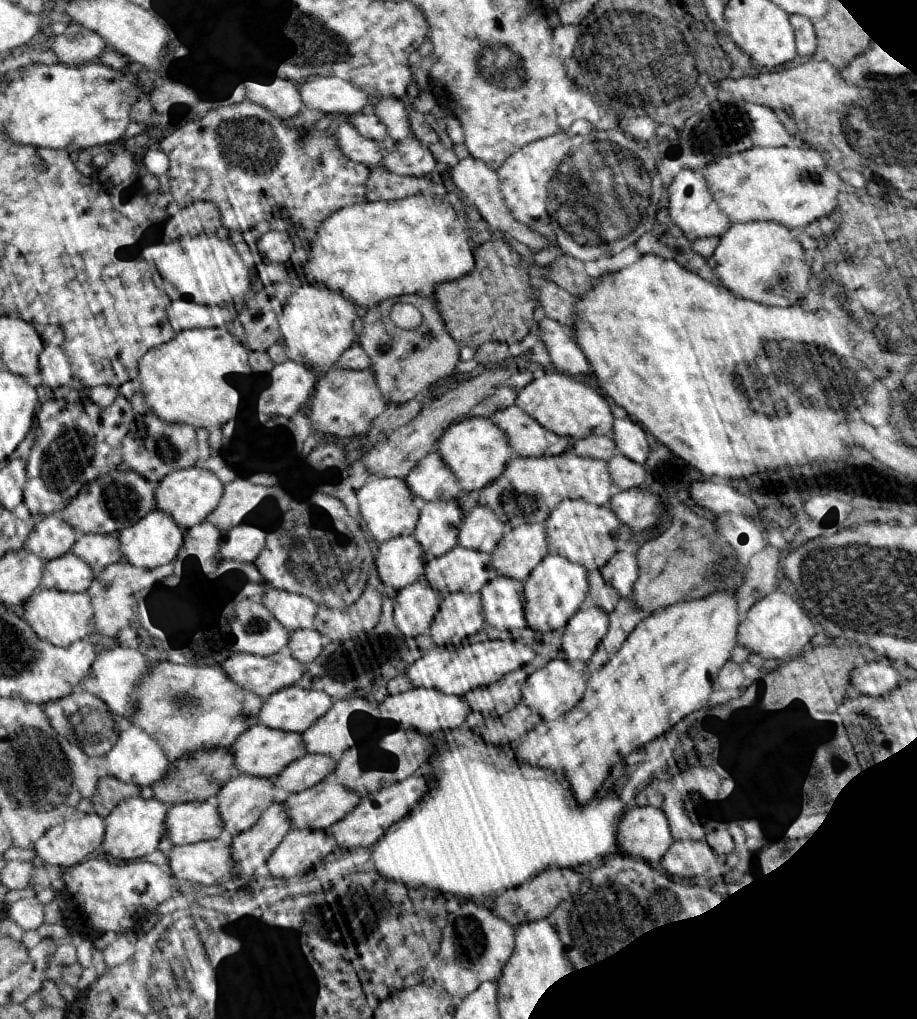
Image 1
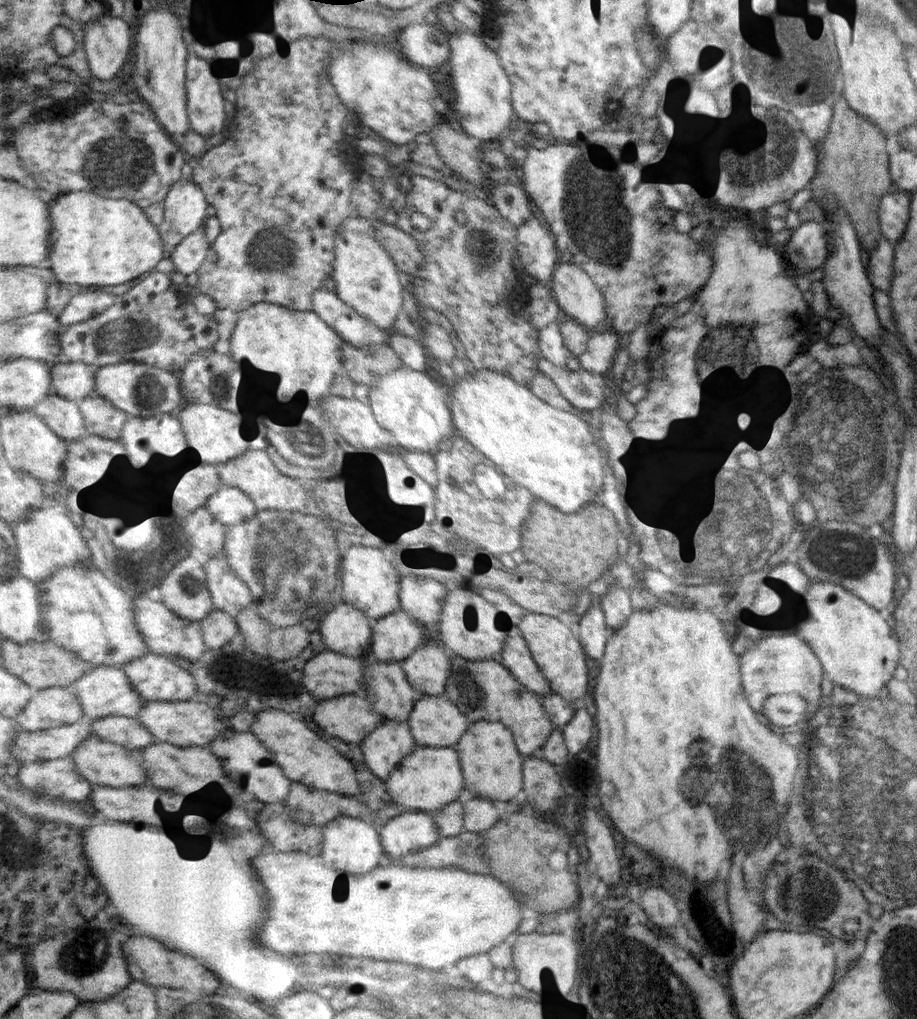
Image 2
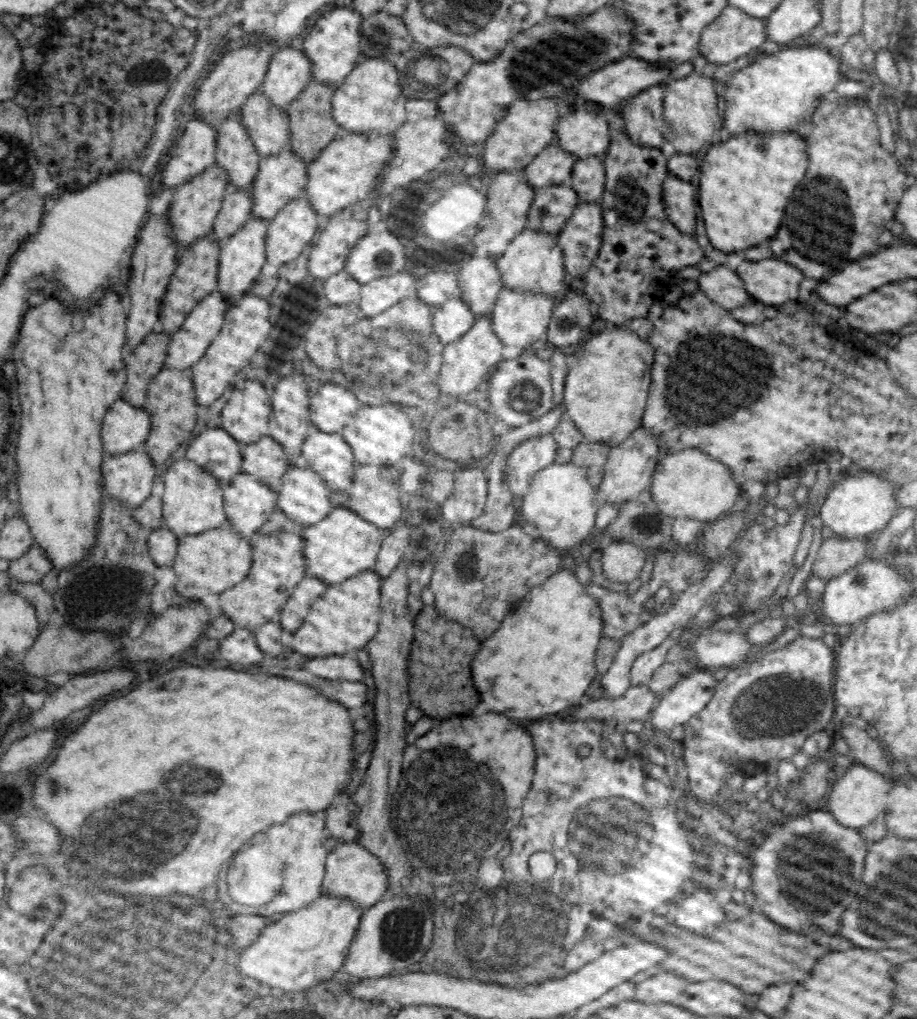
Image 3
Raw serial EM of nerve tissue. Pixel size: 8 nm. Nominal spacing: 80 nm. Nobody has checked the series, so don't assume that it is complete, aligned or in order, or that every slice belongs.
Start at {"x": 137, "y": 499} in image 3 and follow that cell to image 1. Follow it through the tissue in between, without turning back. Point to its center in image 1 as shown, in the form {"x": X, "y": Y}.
{"x": 582, "y": 634}

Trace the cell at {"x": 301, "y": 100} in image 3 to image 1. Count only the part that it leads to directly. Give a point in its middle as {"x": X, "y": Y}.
{"x": 195, "y": 776}

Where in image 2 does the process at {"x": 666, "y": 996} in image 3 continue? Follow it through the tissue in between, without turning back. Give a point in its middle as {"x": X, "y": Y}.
{"x": 880, "y": 271}

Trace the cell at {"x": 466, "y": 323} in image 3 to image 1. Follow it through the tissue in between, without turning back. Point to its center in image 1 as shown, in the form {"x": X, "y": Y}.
{"x": 243, "y": 542}

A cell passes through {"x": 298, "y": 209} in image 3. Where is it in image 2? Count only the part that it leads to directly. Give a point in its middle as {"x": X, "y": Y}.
{"x": 159, "y": 679}

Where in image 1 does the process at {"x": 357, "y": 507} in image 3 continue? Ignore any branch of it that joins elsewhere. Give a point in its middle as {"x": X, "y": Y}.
{"x": 430, "y": 479}

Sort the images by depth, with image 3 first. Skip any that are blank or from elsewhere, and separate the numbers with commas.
3, 2, 1

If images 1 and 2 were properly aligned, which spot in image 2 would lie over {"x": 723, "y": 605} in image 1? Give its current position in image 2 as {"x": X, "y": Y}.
{"x": 522, "y": 907}

